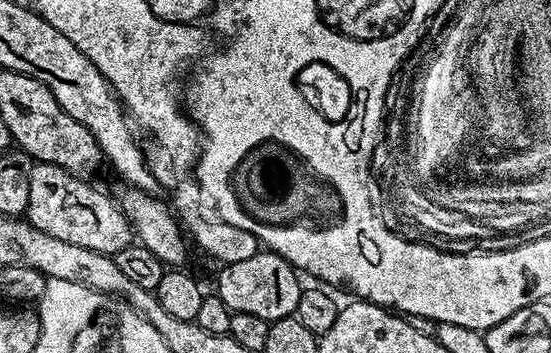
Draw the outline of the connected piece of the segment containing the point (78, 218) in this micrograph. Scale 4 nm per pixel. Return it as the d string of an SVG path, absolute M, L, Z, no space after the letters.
M35 163L32 170L32 191L28 193L26 216L34 227L63 242L82 246L113 257L132 242L130 221L121 210L119 201L105 196L88 180L81 180L55 164Z

